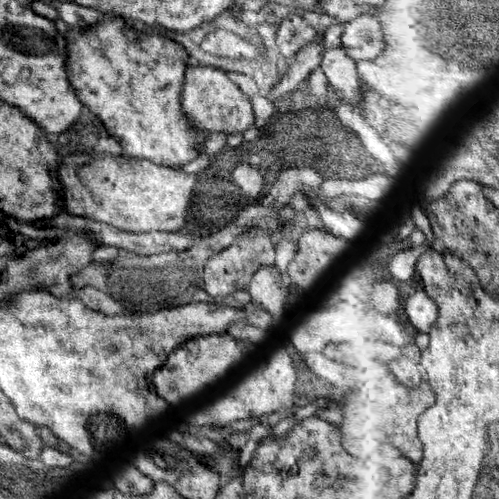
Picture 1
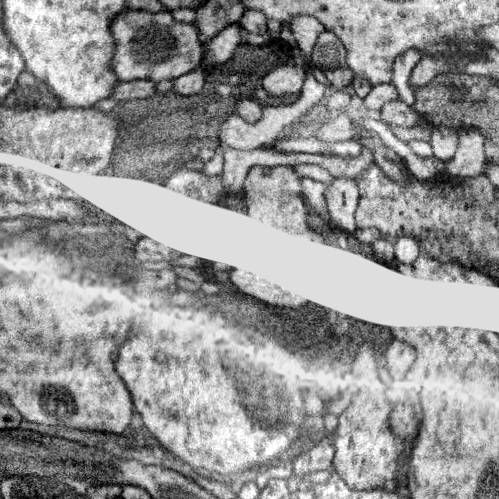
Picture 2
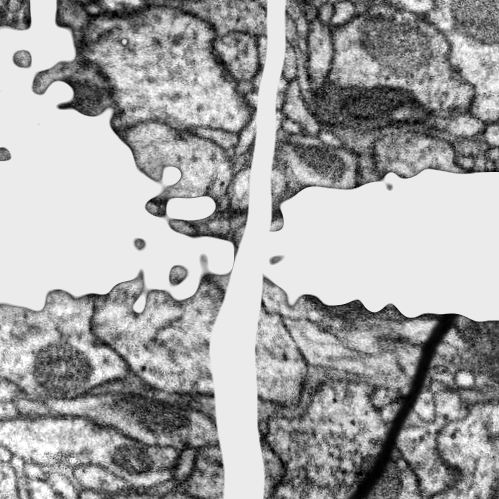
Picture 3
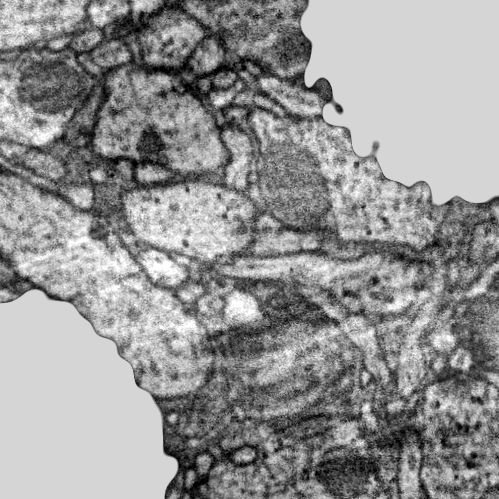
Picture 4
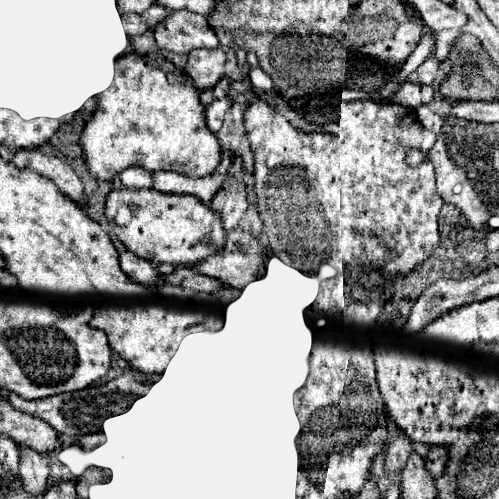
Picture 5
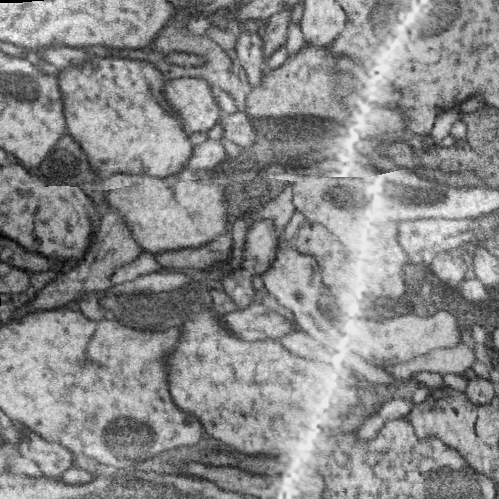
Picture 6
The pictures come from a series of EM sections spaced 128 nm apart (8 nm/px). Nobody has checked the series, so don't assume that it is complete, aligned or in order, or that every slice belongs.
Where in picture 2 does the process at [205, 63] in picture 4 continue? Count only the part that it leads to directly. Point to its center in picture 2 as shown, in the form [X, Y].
[149, 46]

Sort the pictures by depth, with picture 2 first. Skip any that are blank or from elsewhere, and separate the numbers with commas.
2, 1, 6, 3, 5, 4

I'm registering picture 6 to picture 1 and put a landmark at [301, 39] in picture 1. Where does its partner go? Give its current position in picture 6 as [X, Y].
[256, 38]

